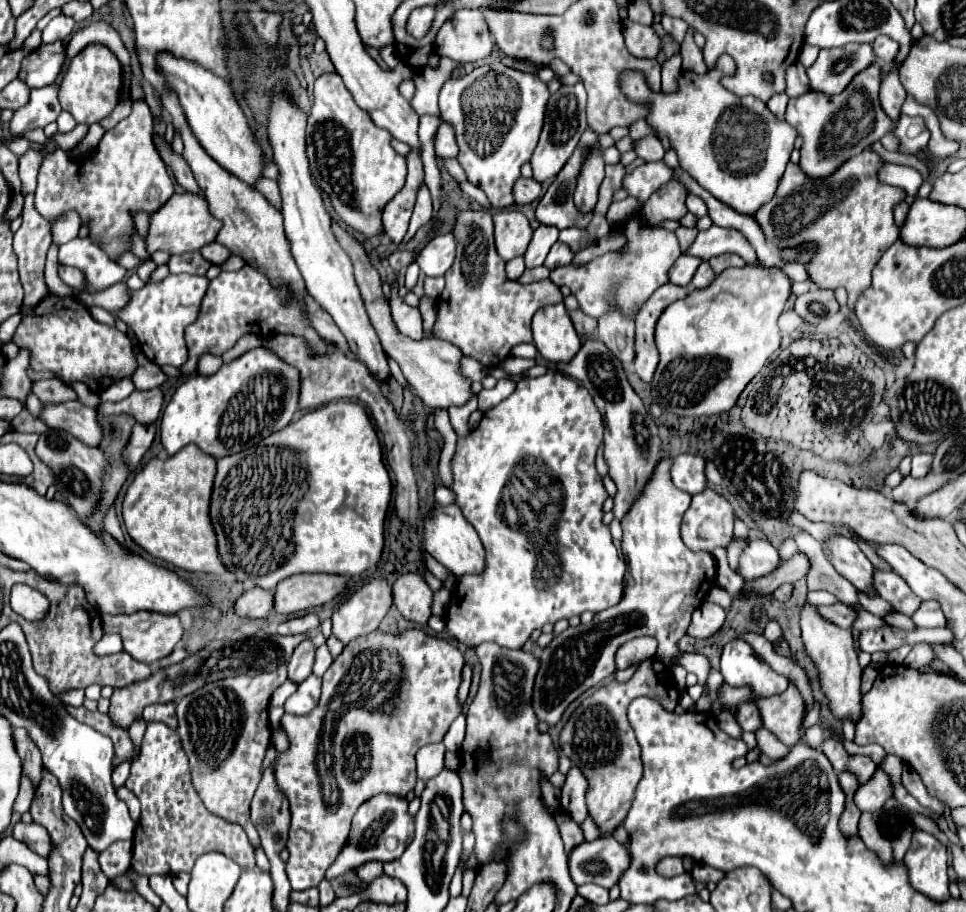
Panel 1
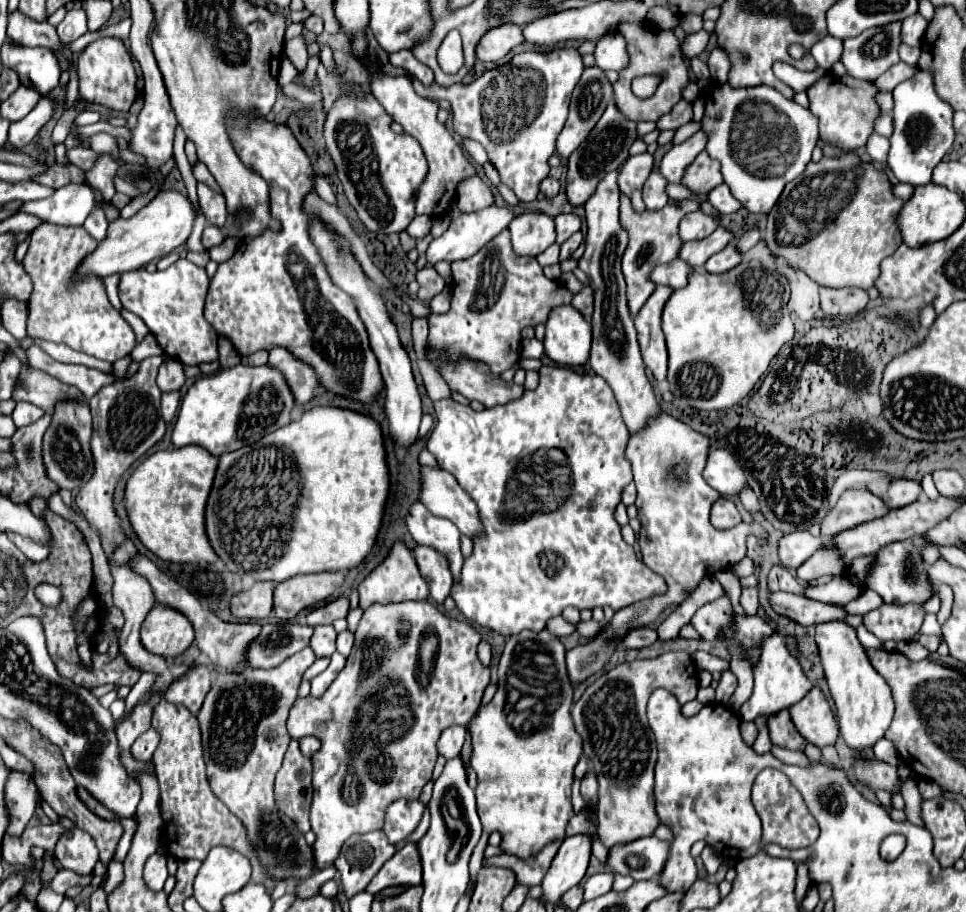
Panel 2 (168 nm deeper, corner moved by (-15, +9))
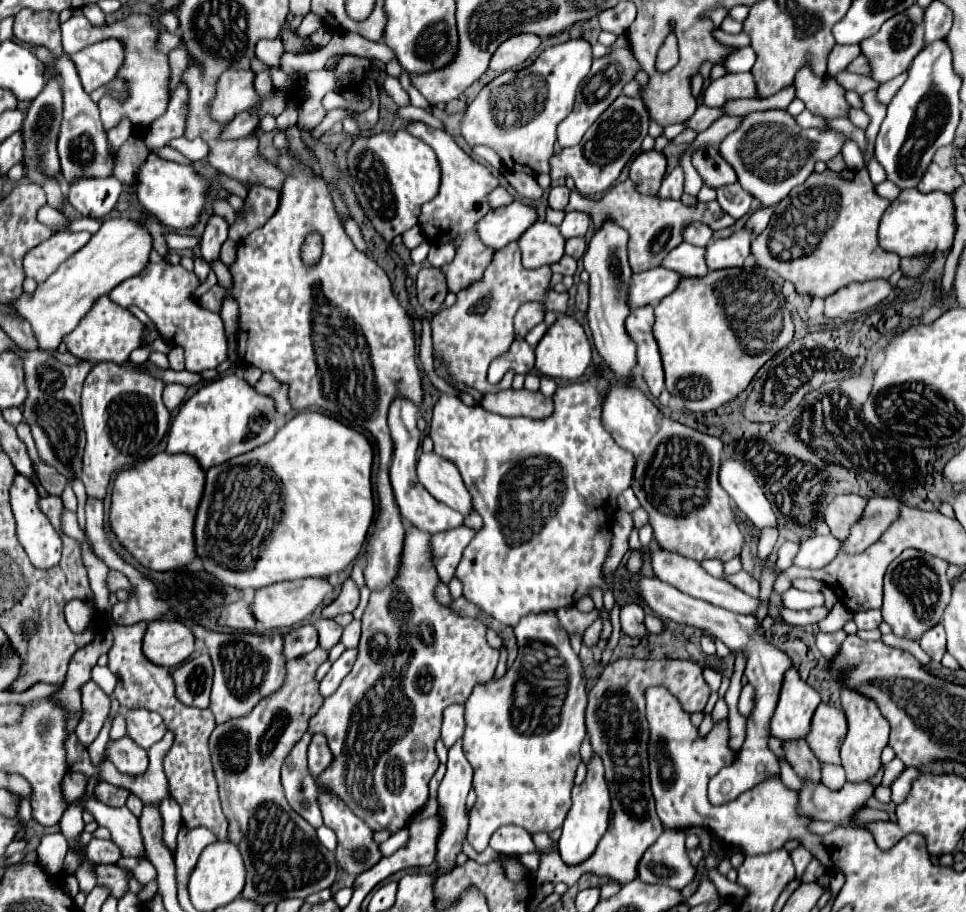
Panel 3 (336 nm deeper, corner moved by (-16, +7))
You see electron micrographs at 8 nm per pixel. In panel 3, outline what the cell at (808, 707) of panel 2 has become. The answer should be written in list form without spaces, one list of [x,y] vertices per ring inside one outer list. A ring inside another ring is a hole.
[[[820,704],[812,718],[812,730],[806,736],[806,742],[820,762],[840,764],[840,744],[846,732],[848,724],[844,712],[828,704]]]

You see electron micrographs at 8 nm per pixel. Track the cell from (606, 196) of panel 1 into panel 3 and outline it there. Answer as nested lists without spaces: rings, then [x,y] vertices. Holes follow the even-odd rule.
[[[658,150],[640,152],[630,166],[630,180],[642,194],[656,194],[666,172],[666,156]]]

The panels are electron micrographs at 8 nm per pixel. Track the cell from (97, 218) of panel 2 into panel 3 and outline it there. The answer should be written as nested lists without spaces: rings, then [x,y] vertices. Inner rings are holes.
[[[86,178],[70,186],[68,202],[88,218],[104,218],[112,212],[122,192],[118,178]]]

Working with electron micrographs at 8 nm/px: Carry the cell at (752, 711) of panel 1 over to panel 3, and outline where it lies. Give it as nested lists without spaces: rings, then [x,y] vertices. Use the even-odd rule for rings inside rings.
[[[794,740],[792,744],[784,744],[786,758],[792,764],[794,772],[800,776],[802,782],[820,782],[822,764],[816,760],[814,752],[808,748],[806,740]]]

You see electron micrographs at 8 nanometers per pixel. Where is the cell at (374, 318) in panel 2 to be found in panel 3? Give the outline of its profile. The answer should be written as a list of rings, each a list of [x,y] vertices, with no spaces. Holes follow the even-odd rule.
[[[396,398],[390,406],[388,412],[388,424],[390,424],[390,434],[394,440],[394,458],[392,458],[392,466],[390,466],[390,480],[392,480],[392,488],[394,488],[394,496],[400,508],[402,518],[406,518],[410,524],[414,524],[416,528],[436,534],[436,532],[444,532],[450,528],[456,528],[464,522],[464,516],[460,516],[460,512],[448,508],[446,504],[440,504],[436,498],[432,498],[426,488],[420,484],[418,476],[416,476],[416,452],[418,452],[418,444],[420,444],[420,430],[416,428],[416,418],[418,418],[418,408],[406,400],[406,398]]]

